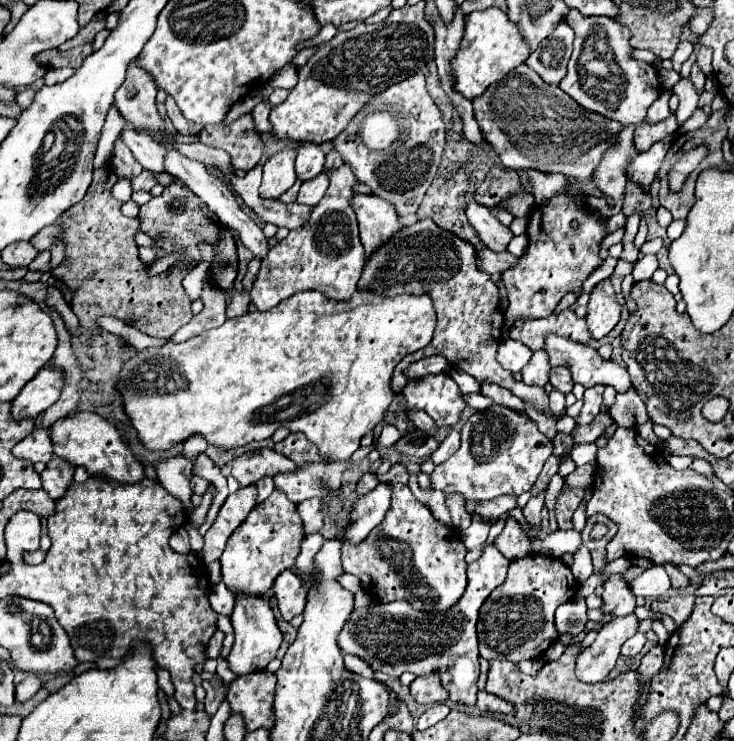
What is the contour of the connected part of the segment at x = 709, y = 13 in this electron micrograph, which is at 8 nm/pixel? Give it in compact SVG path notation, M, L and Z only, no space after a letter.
M701 8L689 22L689 28L693 34L701 36L707 32L707 28L711 26L711 20L713 20L713 10L711 8Z

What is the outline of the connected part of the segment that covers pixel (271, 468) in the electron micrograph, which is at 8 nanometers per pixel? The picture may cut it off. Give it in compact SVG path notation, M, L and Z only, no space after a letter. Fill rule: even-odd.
M261 448L261 450L245 452L243 456L239 456L231 466L231 476L241 486L251 486L265 476L273 478L275 474L295 472L295 470L297 470L295 462L287 460L285 456L279 456L271 448Z

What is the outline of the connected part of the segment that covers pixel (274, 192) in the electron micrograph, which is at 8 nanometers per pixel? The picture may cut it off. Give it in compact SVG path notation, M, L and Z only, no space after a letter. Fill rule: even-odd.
M287 146L285 150L277 152L265 166L263 166L263 182L259 186L259 196L265 200L279 200L297 180L295 176L295 156L297 150Z

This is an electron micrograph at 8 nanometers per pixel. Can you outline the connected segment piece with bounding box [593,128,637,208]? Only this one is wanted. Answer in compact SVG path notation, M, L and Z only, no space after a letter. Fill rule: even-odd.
M629 128L621 130L613 146L603 154L603 160L597 164L593 172L595 186L603 194L611 196L617 208L623 202L623 190L627 184L627 180L623 178L623 164L627 164L627 160L633 160L637 154L635 148L631 148L631 140L633 140L633 132Z

